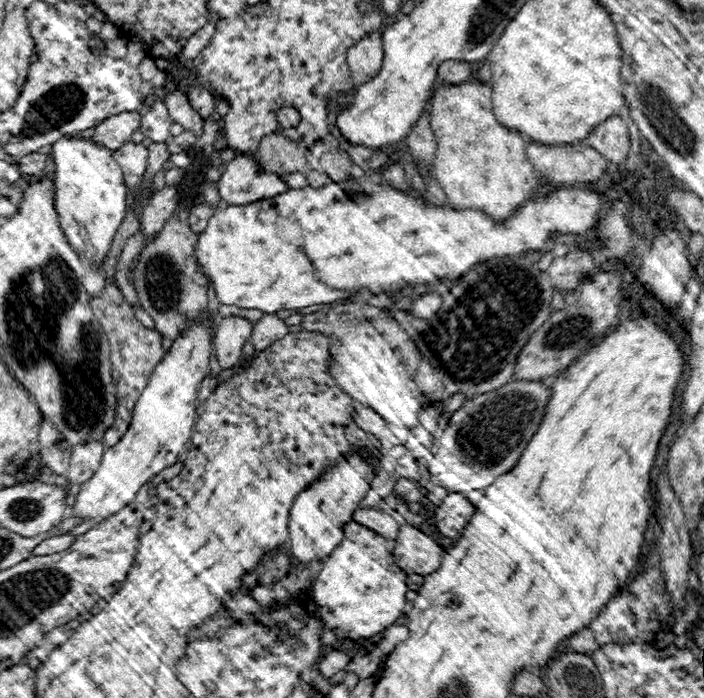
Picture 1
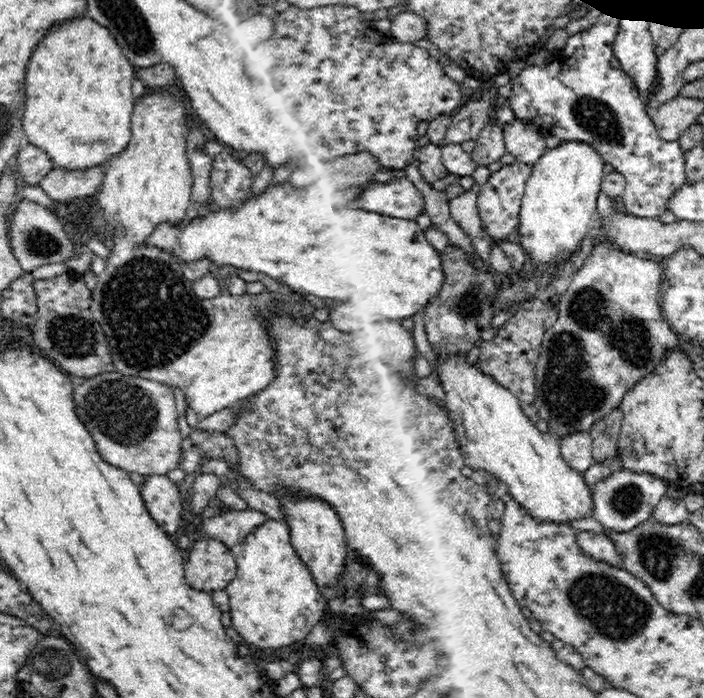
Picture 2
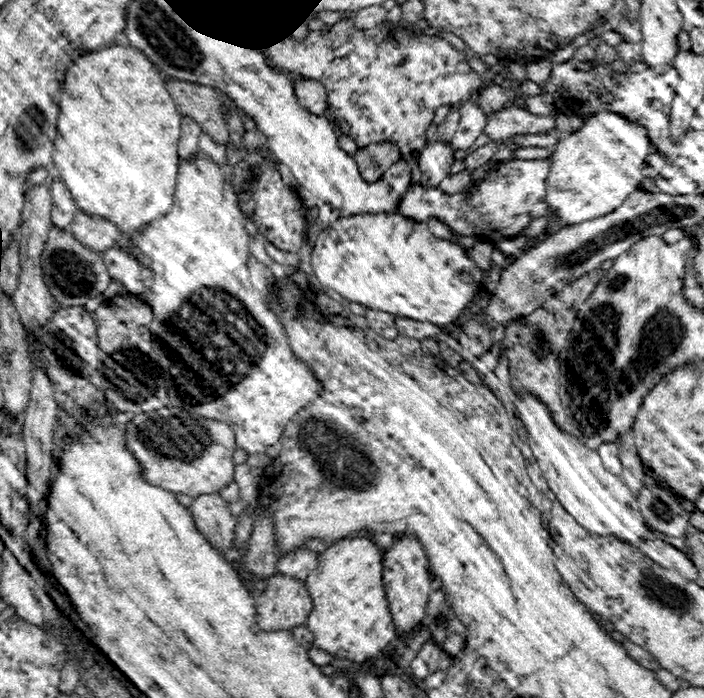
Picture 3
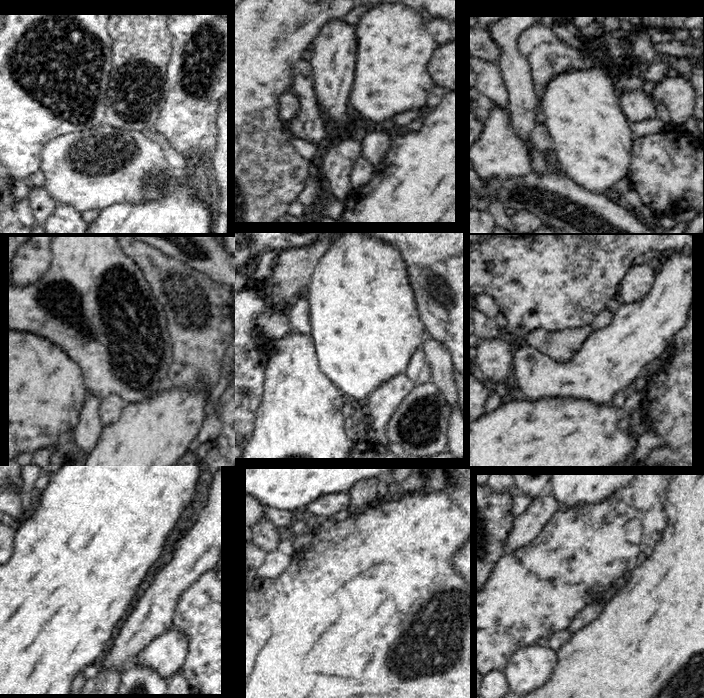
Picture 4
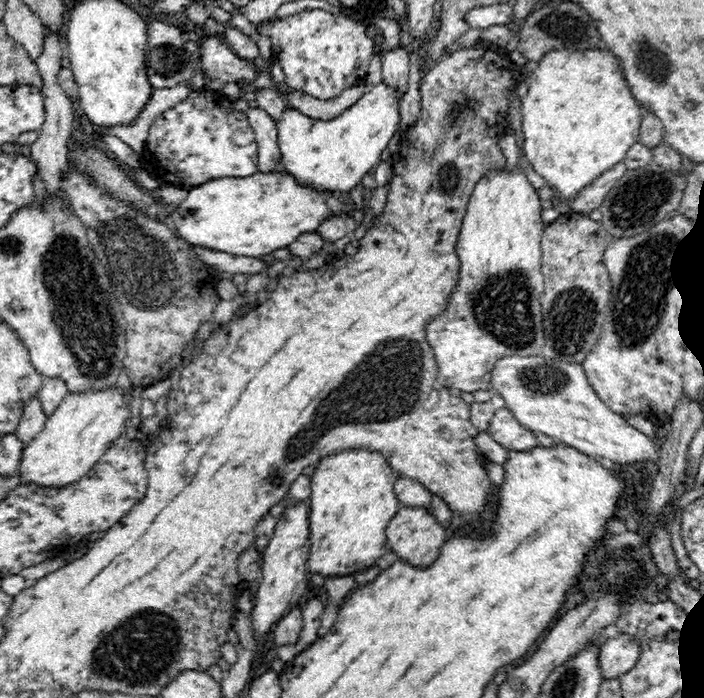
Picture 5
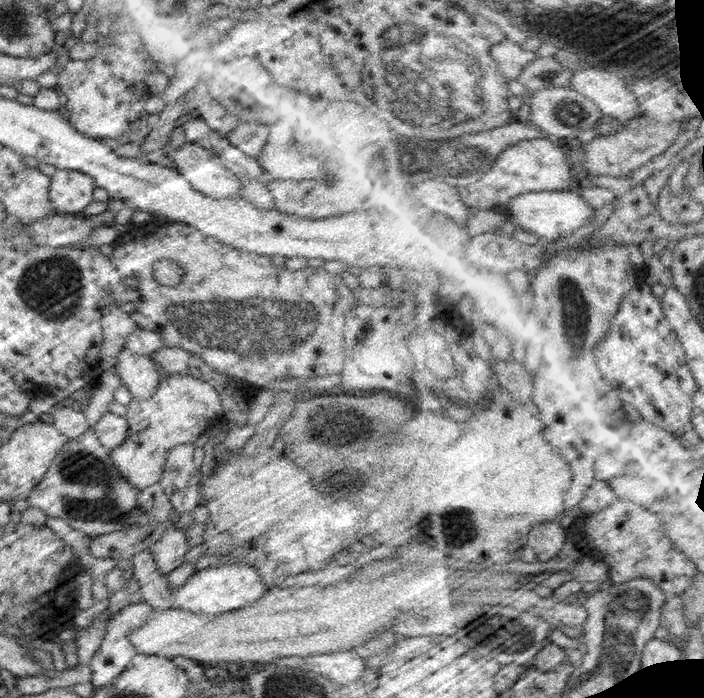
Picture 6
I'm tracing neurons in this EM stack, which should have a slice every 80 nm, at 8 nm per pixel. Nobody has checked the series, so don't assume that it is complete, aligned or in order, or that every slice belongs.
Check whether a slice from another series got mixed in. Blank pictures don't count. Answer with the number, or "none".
6

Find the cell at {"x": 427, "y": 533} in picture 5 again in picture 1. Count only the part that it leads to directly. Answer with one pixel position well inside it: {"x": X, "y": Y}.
{"x": 418, "y": 552}

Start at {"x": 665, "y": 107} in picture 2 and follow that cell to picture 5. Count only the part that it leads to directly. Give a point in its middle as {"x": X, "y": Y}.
{"x": 21, "y": 22}

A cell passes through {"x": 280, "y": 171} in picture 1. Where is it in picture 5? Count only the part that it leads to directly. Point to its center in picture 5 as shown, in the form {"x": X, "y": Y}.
{"x": 317, "y": 109}

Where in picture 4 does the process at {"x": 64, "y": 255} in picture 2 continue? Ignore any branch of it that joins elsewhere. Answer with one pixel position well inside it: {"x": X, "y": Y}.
{"x": 420, "y": 425}

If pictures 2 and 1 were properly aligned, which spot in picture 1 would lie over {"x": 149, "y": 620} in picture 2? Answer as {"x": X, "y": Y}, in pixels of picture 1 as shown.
{"x": 484, "y": 608}

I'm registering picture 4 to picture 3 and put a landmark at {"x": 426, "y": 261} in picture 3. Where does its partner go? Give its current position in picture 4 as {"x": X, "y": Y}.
{"x": 498, "y": 438}

